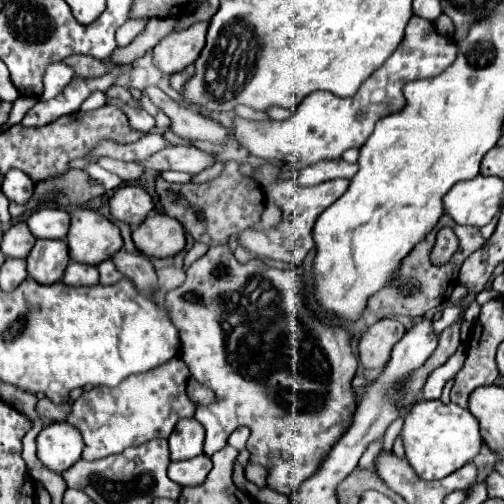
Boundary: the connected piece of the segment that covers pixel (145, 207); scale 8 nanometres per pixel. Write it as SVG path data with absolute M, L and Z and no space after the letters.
M138 184L120 186L110 198L110 212L116 220L126 222L128 226L138 226L154 210L152 196Z

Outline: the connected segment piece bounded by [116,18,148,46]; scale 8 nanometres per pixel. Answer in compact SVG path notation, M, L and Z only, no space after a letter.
M136 18L136 20L128 20L122 28L118 28L118 32L116 32L116 42L120 44L120 46L128 46L142 30L144 30L144 26L146 26L146 20L148 18Z

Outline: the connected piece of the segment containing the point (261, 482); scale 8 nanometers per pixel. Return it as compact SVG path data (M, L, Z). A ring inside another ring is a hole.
M248 462L248 466L246 466L246 478L248 478L250 482L254 482L256 486L266 488L268 468L266 468L266 466L260 466L260 464L252 464L252 462Z

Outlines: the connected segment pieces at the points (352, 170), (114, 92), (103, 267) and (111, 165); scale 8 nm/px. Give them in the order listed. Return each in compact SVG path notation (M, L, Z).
M320 160L298 172L298 182L302 186L314 186L320 182L336 178L352 178L358 172L358 164L348 164L344 160Z
M111 86L105 93L107 102L110 98L118 98L123 102L130 102L132 96L130 96L130 90L122 86Z
M104 260L102 264L98 264L98 272L100 272L100 284L116 284L122 278L112 260Z
M102 158L102 160L98 160L98 164L100 164L102 168L106 168L108 172L120 176L124 182L136 180L136 178L142 174L140 168L136 168L134 162L120 162L120 160L112 160L112 158Z

